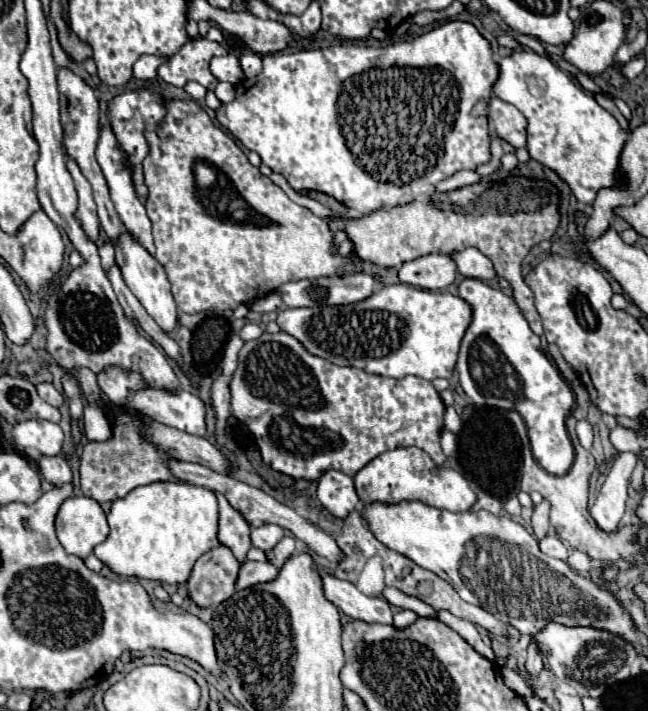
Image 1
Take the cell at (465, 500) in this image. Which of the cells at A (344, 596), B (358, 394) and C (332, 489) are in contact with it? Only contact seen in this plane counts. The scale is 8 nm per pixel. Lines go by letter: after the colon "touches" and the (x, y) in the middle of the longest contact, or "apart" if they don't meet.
A: apart
B: touches (396, 448)
C: touches (355, 489)

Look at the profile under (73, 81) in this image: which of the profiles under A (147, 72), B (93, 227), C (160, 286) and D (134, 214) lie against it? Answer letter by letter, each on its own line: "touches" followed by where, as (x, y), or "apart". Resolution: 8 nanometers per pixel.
A: apart
B: touches (91, 188)
C: touches (117, 237)
D: touches (105, 180)

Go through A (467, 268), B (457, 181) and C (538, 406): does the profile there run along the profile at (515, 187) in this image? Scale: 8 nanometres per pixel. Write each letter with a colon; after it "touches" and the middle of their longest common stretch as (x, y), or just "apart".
A: touches (481, 254)
B: touches (459, 187)
C: touches (523, 315)

